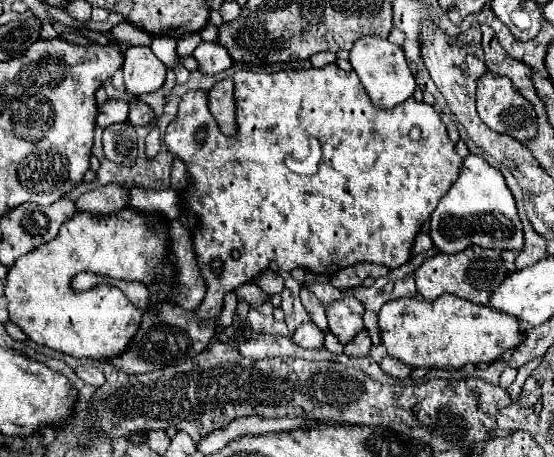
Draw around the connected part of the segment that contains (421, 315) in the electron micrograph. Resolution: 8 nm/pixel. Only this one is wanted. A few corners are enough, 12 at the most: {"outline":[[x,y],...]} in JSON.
{"outline":[[454,295],[378,313],[408,367],[492,363],[522,341],[512,315]]}

